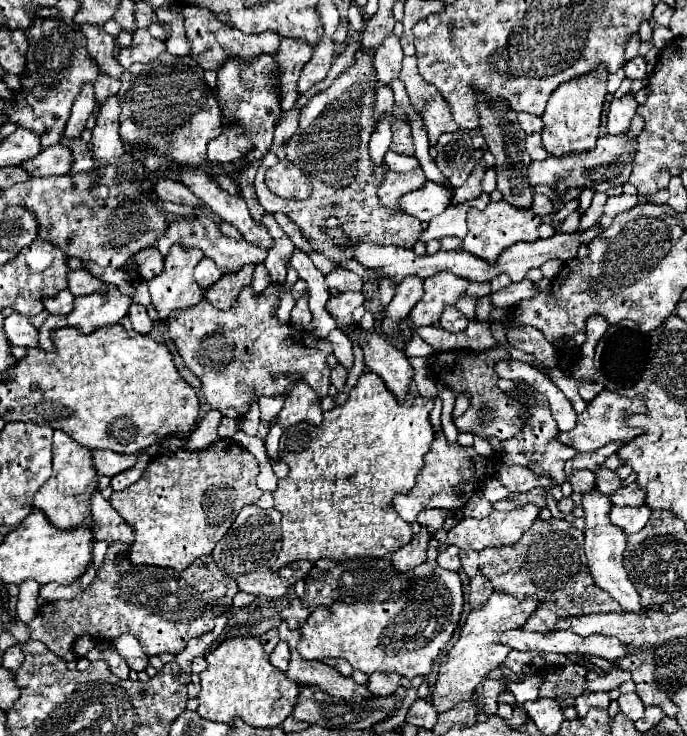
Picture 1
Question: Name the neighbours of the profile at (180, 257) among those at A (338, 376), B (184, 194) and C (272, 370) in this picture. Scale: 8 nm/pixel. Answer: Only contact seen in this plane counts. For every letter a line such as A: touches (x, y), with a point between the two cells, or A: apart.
A: apart
B: apart
C: touches (183, 309)

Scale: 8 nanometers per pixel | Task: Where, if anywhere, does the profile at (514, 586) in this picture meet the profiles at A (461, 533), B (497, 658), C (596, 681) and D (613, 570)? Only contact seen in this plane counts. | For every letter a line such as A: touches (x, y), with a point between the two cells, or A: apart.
A: touches (513, 543)
B: touches (521, 599)
C: apart
D: touches (593, 577)

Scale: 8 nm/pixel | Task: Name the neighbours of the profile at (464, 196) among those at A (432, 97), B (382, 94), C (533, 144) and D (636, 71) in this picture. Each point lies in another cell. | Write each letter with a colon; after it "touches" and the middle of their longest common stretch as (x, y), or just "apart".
A: apart
B: apart
C: apart
D: apart

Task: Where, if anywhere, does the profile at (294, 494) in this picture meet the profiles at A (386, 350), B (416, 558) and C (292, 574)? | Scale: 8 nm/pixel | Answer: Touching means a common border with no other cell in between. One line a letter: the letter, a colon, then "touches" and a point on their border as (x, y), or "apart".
A: touches (388, 388)
B: touches (402, 546)
C: touches (295, 561)

